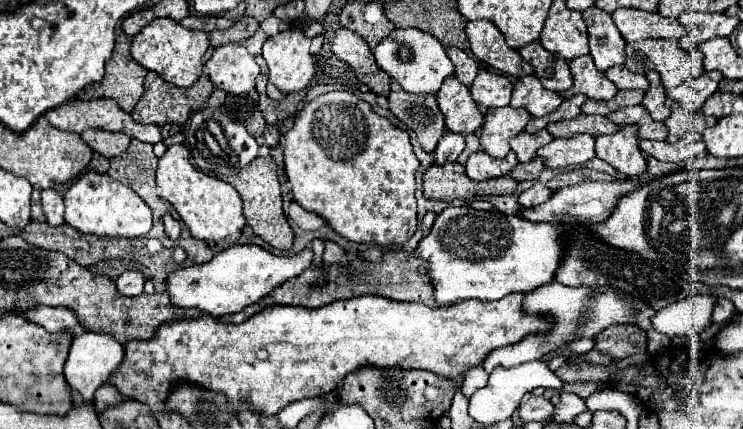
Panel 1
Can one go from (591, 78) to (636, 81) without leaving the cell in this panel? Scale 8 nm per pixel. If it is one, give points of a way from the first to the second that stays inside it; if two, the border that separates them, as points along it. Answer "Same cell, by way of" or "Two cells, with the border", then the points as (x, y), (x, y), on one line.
Two cells, with the border (604, 72), (605, 77), (607, 77), (609, 81), (612, 81), (618, 90)

